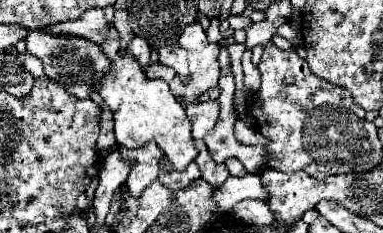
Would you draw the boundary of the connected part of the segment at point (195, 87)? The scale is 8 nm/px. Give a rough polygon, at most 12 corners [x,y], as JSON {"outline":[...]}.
{"outline":[[200,22],[180,34],[190,76],[170,82],[174,94],[196,102],[218,86],[220,44],[210,44]]}

